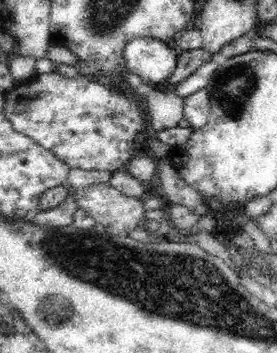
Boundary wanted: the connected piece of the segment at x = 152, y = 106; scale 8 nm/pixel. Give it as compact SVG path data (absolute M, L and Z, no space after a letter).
M155 90L148 93L148 117L157 132L176 127L183 118L184 98L174 91Z

